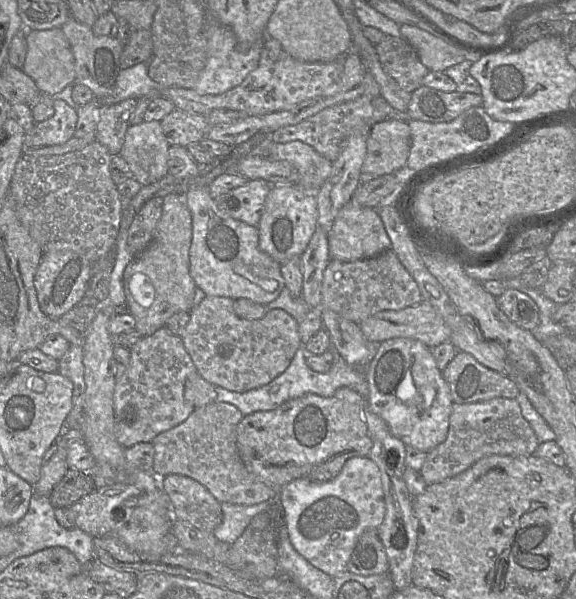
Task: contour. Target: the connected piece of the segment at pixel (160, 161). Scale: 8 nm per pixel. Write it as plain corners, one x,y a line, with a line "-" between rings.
143,121
129,126
118,155
129,165
133,179
147,186
168,174
169,148
161,121

